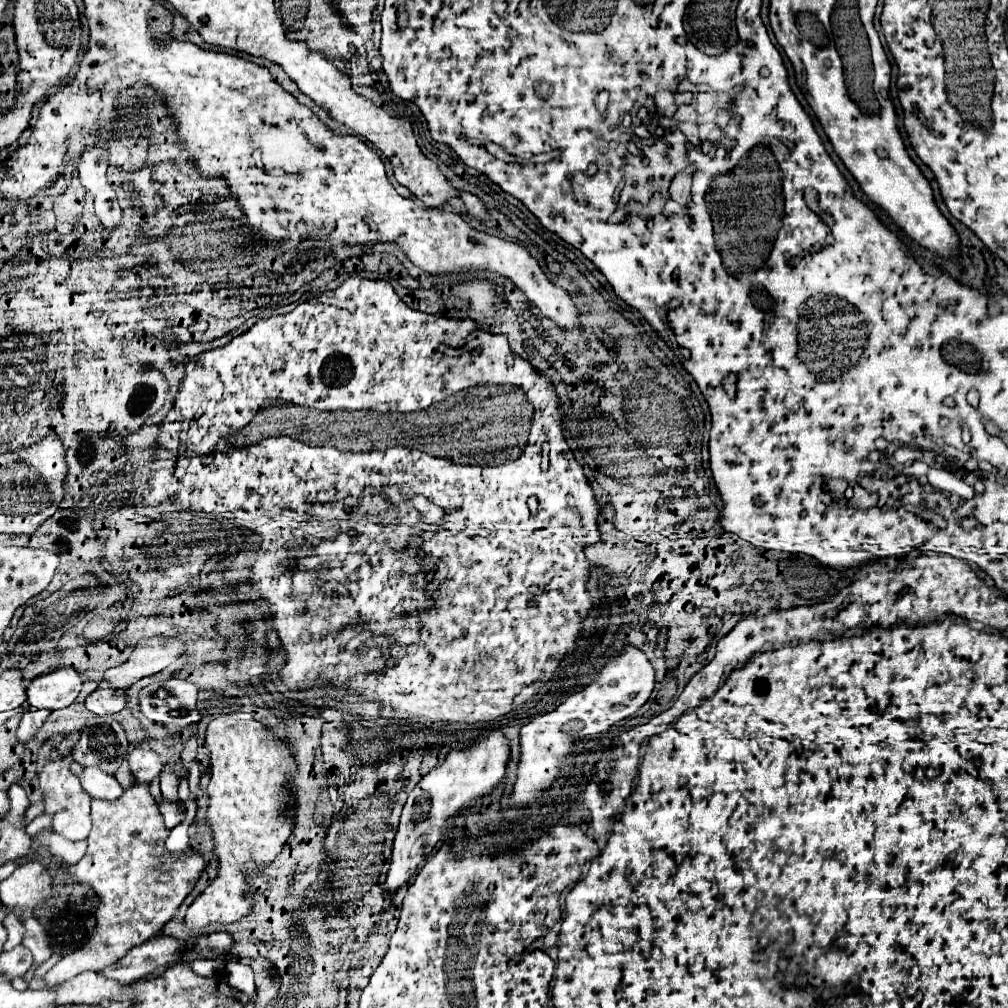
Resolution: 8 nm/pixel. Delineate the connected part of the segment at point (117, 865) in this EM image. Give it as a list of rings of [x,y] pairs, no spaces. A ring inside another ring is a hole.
[[[144,741],[142,747],[134,749],[128,755],[128,763],[130,763],[130,771],[134,773],[134,787],[128,787],[124,791],[124,795],[116,801],[92,799],[92,831],[88,835],[88,851],[82,857],[82,861],[72,867],[72,873],[76,875],[78,883],[90,885],[100,897],[100,905],[96,911],[98,925],[94,927],[92,937],[88,939],[88,943],[84,947],[76,949],[74,953],[64,955],[60,959],[60,963],[56,963],[46,973],[46,977],[44,977],[46,985],[64,983],[82,971],[102,971],[104,967],[122,959],[132,947],[142,945],[150,937],[158,935],[160,929],[176,915],[182,901],[190,895],[196,881],[200,879],[200,873],[208,867],[208,861],[200,853],[196,853],[190,845],[182,853],[170,853],[164,845],[170,831],[166,829],[164,819],[158,813],[156,799],[150,795],[149,791],[149,783],[156,780],[164,768],[160,755],[150,749],[148,741]]]

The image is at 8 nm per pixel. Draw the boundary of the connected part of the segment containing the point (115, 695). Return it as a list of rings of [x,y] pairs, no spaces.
[[[98,687],[86,697],[86,707],[94,711],[96,715],[106,715],[114,711],[122,711],[126,707],[126,695],[124,689],[112,689],[112,687]]]

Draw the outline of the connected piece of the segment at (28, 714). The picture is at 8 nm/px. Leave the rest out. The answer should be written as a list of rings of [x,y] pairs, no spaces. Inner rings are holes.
[[[28,709],[28,711],[24,711],[22,713],[22,721],[20,721],[20,727],[18,727],[18,739],[22,741],[22,743],[26,743],[40,727],[42,727],[42,723],[46,721],[46,717],[50,715],[52,711],[32,711],[32,709]]]

